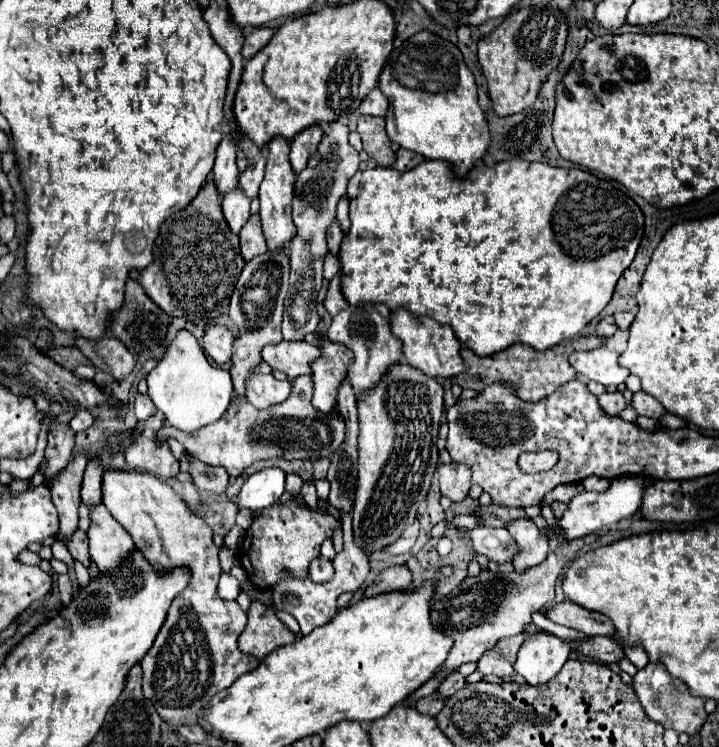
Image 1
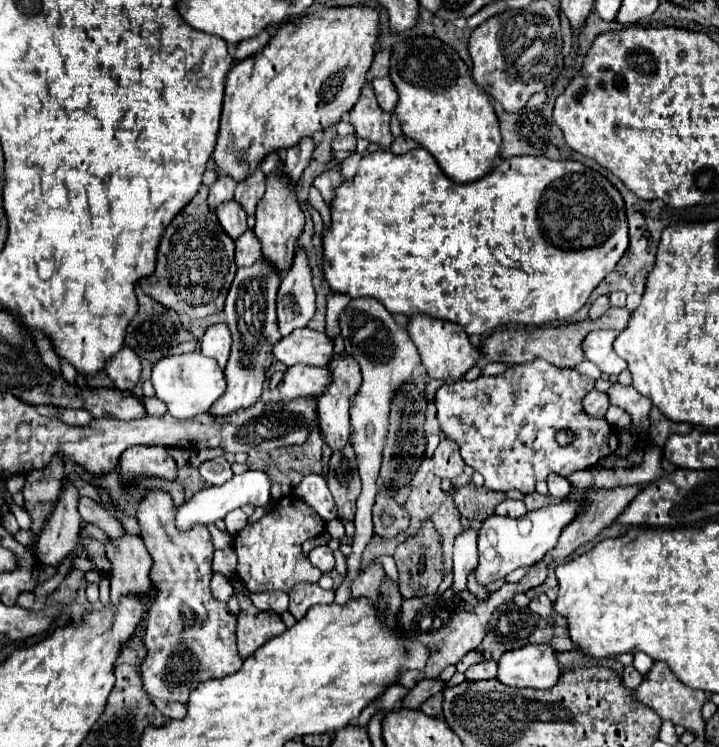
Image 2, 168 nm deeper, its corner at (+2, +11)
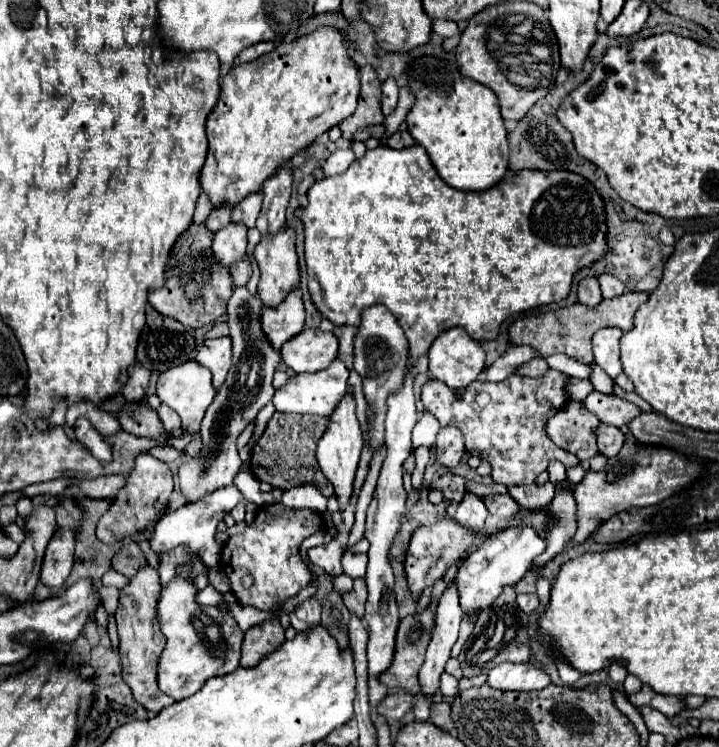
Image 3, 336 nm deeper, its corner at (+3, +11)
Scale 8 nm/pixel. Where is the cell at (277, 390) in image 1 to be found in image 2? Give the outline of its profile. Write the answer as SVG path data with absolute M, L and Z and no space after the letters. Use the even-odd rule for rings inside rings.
M295 365L287 367L279 385L263 389L261 401L293 401L297 397L319 397L329 383L329 371L325 367Z

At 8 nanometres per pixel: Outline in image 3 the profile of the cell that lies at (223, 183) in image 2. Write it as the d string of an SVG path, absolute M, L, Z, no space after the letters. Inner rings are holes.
M222 205L222 207L218 207L218 209L212 209L212 213L210 213L210 217L208 217L208 221L206 221L206 227L210 229L210 231L218 231L218 229L224 229L228 223L230 223L230 211L232 211L232 207L230 205Z

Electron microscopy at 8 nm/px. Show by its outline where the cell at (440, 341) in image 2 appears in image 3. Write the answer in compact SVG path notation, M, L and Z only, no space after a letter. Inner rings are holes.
M462 327L444 331L430 347L430 373L452 389L470 385L486 367L486 353Z

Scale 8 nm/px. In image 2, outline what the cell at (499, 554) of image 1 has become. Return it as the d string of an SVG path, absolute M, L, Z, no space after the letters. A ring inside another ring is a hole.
M583 499L577 501L555 501L547 507L529 511L521 519L509 519L491 515L481 523L479 529L479 565L477 565L477 581L487 585L497 581L519 567L531 567L541 561L543 555L555 547L561 531L575 519L575 513L583 509Z

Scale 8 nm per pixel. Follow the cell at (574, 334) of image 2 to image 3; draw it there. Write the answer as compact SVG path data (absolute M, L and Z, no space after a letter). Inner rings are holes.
M628 291L612 299L602 299L600 305L594 309L588 309L582 303L574 303L572 307L562 307L544 313L536 313L518 319L510 327L510 343L512 345L530 345L542 355L554 355L554 353L566 353L574 357L580 363L594 363L592 355L592 335L610 325L618 325L622 331L630 331L634 327L634 313L642 303L648 301L648 293L638 293L638 291Z

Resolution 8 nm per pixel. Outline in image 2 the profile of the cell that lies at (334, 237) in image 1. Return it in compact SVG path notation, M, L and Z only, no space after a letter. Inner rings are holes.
M337 167L335 171L325 171L325 173L321 173L321 175L315 179L313 185L315 185L315 187L319 189L319 193L323 195L325 205L331 207L331 201L333 201L333 197L335 197L335 189L341 185L339 167Z

